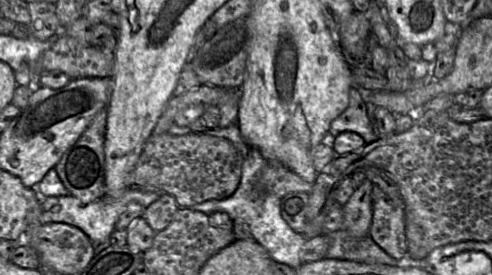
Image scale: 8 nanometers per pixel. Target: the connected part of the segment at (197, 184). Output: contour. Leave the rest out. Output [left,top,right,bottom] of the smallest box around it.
[132,132,243,208]

